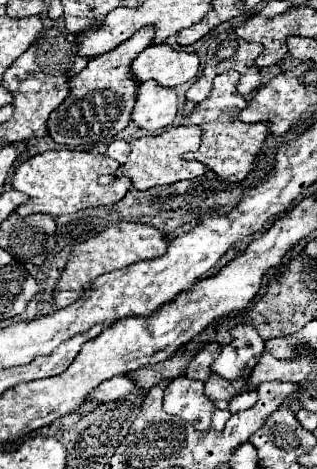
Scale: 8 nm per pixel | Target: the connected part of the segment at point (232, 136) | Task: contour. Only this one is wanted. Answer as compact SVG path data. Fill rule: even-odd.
M229 72L217 76L213 80L211 94L195 106L195 110L187 116L191 124L197 124L201 128L201 148L197 152L183 154L185 160L197 160L205 164L209 170L213 170L219 178L229 182L241 182L249 170L253 170L253 160L263 144L263 140L269 136L269 124L245 124L237 116L247 106L245 98L235 88L237 78Z

